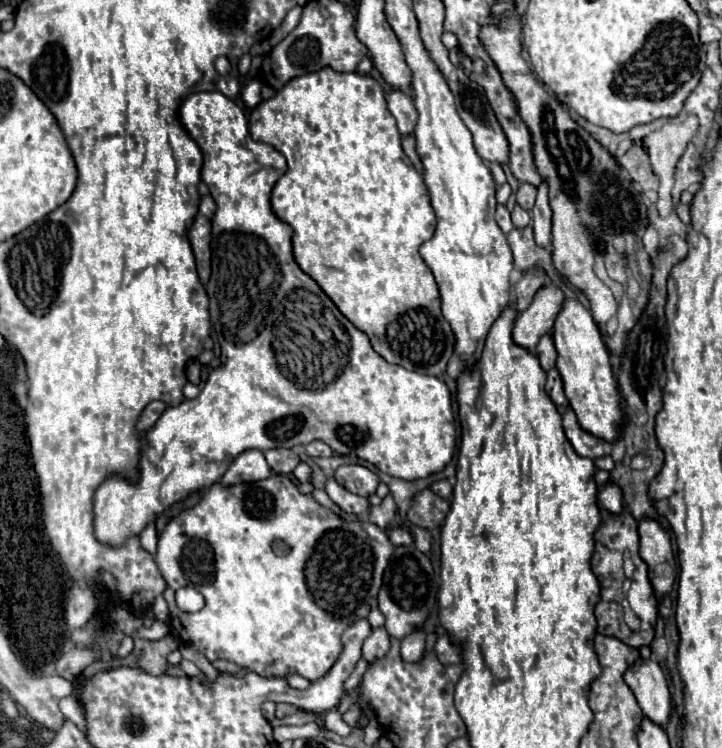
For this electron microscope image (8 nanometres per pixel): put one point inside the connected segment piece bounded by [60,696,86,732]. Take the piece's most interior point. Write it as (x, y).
(70, 707)

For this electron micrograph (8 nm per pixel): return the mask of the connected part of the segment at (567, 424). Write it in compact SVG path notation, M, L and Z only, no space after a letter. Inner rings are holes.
M568 408L564 412L564 432L566 432L566 438L572 442L574 450L580 456L586 456L586 458L594 460L594 458L600 458L600 456L608 456L612 452L612 442L606 442L602 438L592 436L586 430L582 430L582 426L578 424L572 408Z

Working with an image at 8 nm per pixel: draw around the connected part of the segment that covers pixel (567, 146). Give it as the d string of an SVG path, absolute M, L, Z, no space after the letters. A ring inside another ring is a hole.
M500 2L492 8L492 16L496 22L480 28L480 40L488 56L494 60L504 86L516 98L520 118L532 134L534 164L542 180L548 184L550 208L554 212L554 268L590 302L590 310L602 332L604 344L612 354L622 356L624 340L634 326L634 318L638 322L644 312L652 284L652 264L642 244L642 236L646 232L646 204L642 202L640 192L632 188L632 182L622 178L622 166L614 160L614 156L610 156L602 144L580 128L560 100L536 80L522 56L520 16L516 14L516 6ZM600 268L606 270L610 280L624 286L620 306L616 306L612 290L598 274ZM630 278L636 280L640 290L636 298L626 296ZM612 316L620 316L620 328L614 336L608 336L606 322Z

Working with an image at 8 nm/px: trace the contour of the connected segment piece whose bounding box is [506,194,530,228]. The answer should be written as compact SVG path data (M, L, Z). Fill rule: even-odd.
M512 194L510 200L506 202L506 208L508 208L510 214L512 214L512 224L514 224L514 228L526 228L526 226L530 226L530 214L516 204L514 194Z

